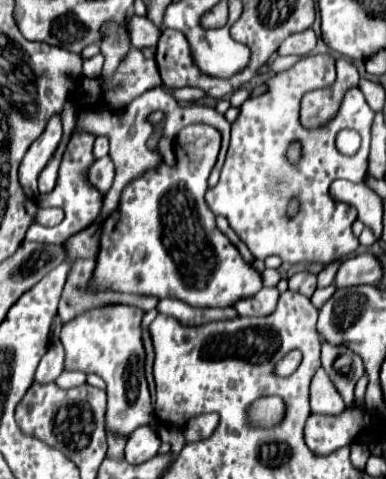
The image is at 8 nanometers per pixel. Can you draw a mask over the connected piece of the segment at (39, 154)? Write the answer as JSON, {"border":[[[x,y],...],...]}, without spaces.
{"border":[[[54,117],[50,119],[40,139],[36,139],[30,145],[26,157],[22,159],[18,175],[20,175],[20,185],[24,189],[24,195],[28,199],[38,197],[38,175],[42,173],[42,169],[48,165],[48,161],[56,153],[60,139],[62,139],[62,123],[60,123],[60,117]]]}

